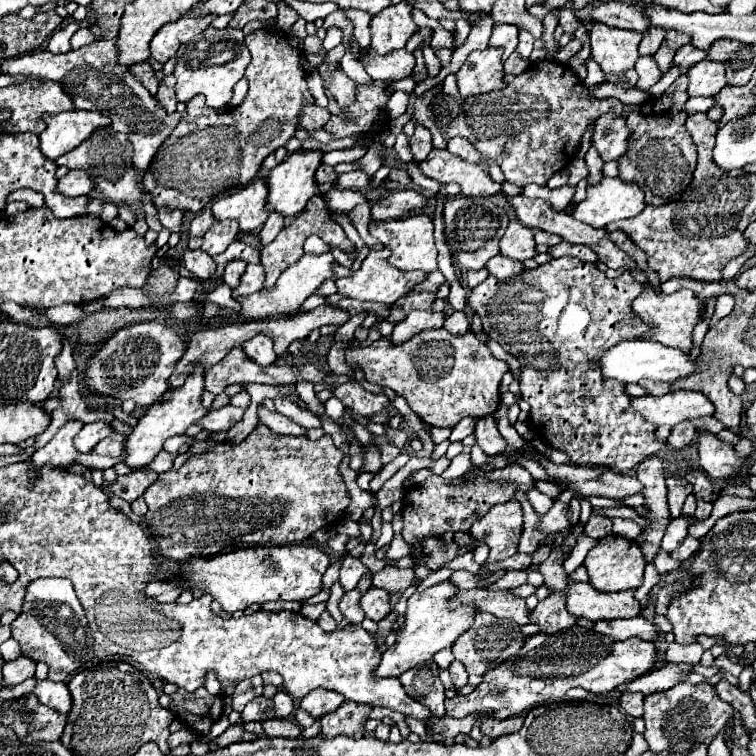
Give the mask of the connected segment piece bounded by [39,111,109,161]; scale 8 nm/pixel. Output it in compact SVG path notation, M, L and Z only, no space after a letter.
M65 111L59 115L45 115L45 131L39 135L41 151L47 159L57 159L75 149L97 127L109 125L109 117L97 111Z

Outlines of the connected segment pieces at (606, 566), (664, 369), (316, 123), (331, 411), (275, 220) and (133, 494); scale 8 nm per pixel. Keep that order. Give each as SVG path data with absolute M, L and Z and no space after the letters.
M607 535L597 541L597 545L587 553L585 567L589 571L589 583L599 591L625 591L625 589L637 589L643 583L643 569L645 559L641 555L641 549L635 541L629 541L621 535Z
M631 339L609 347L609 351L605 351L599 359L599 369L605 379L617 379L621 383L639 383L641 379L673 383L679 377L691 375L695 371L695 361L691 361L687 353L673 347L661 347L661 343L645 339Z
M305 105L301 110L300 126L307 131L323 129L325 123L329 121L329 111L321 109L318 105Z
M331 397L324 404L325 406L325 414L331 418L332 421L337 424L344 425L343 420L343 412L345 410L345 406L337 399L336 397Z
M271 213L269 215L269 219L267 219L267 223L261 227L261 231L257 233L259 235L259 249L263 249L265 245L269 245L275 237L277 237L277 233L283 229L283 221L285 217L283 215L279 215L279 213Z
M147 467L141 471L131 471L129 475L119 475L117 481L109 485L109 491L111 491L111 495L121 497L131 503L145 493L145 489L153 483L153 477L157 479L157 473Z

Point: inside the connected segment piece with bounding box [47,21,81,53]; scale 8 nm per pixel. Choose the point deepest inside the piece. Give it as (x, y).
(59, 43)

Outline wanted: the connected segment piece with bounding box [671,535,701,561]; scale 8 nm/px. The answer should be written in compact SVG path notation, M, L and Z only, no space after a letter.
M685 537L685 541L679 545L679 549L675 549L673 553L671 553L671 557L673 559L677 559L677 561L687 561L697 549L699 549L699 539L695 539L695 537Z

